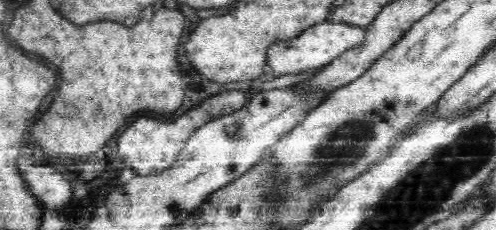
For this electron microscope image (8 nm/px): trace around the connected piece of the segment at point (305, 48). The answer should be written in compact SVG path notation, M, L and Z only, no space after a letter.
M325 20L309 26L298 36L290 40L279 40L269 46L267 63L274 76L281 74L299 74L311 68L327 67L331 61L345 53L348 49L358 46L363 40L366 30L363 26L349 25L345 22Z

